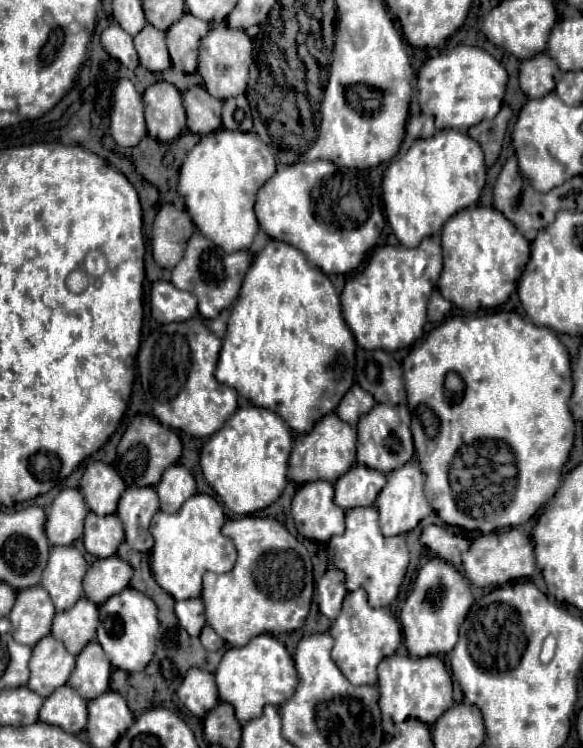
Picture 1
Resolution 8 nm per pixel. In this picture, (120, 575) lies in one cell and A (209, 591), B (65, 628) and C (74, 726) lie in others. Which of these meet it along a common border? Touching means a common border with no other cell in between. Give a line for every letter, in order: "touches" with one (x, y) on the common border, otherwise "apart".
A: apart
B: touches (90, 600)
C: apart

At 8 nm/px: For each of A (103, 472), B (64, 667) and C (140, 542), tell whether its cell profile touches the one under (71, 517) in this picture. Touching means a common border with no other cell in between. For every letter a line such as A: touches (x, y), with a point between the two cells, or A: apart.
A: touches (84, 499)
B: apart
C: apart

